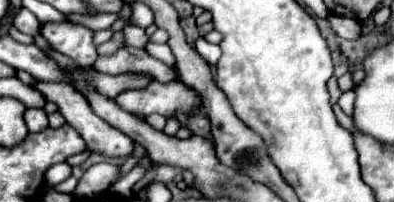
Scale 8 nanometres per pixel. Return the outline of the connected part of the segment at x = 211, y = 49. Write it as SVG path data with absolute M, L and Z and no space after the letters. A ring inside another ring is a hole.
M200 36L200 38L196 38L194 46L196 46L196 50L206 58L206 62L208 62L210 66L214 66L214 64L220 60L220 56L222 56L222 50L220 50L216 44L206 42L202 36Z

